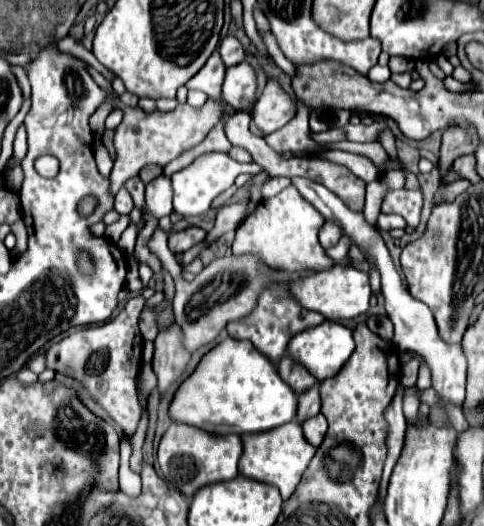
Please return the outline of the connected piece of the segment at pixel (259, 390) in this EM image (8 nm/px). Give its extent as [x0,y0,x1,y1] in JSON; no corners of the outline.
[168,340,298,434]

